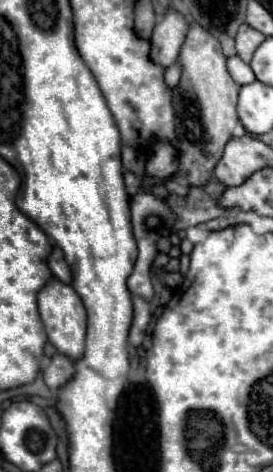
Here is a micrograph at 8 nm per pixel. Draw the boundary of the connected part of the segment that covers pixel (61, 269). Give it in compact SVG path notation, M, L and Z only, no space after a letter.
M58 246L52 248L52 252L50 252L50 256L48 256L48 266L50 266L52 274L54 274L58 280L62 280L62 282L66 282L66 284L72 282L70 266L66 264L66 260L64 260L64 252L62 252Z

